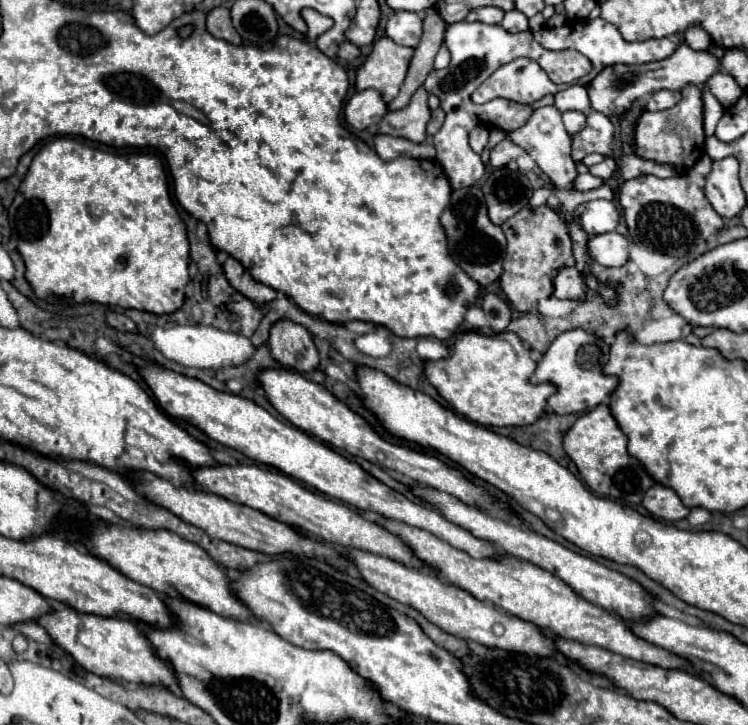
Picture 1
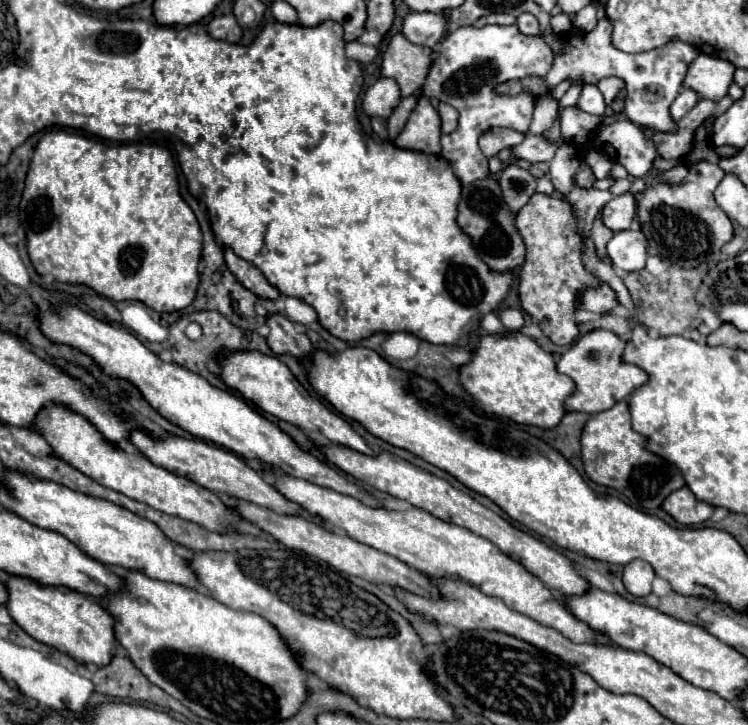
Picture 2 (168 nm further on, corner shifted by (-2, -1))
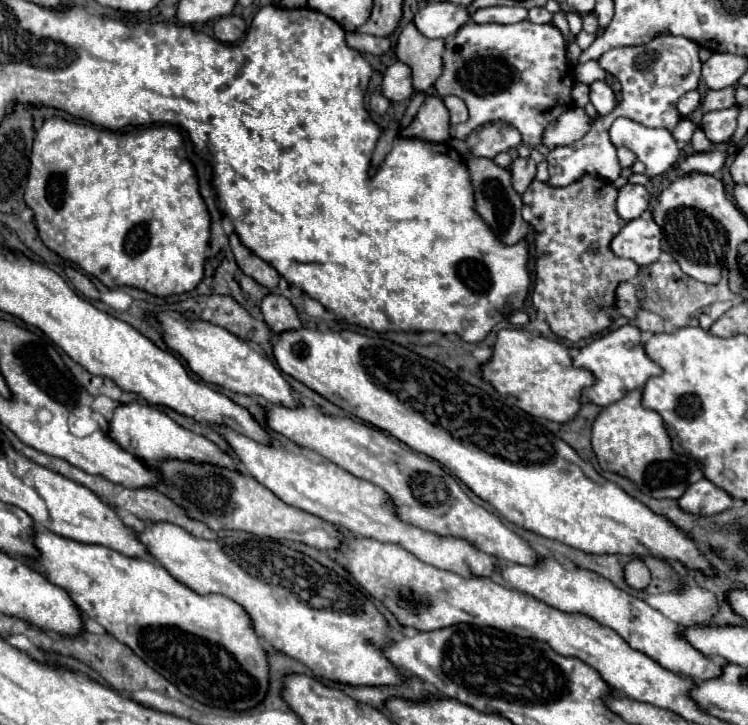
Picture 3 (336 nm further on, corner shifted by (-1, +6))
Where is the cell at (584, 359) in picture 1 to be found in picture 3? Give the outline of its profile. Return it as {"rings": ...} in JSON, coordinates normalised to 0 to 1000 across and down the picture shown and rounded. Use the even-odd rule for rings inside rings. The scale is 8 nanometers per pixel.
{"rings":[[[844,447],[817,455],[814,461],[801,463],[790,469],[785,477],[774,480],[774,486],[766,491],[766,502],[771,508],[787,510],[795,519],[795,530],[790,535],[782,535],[779,546],[798,560],[820,557],[822,552],[830,552],[838,541],[849,535],[860,535],[870,519],[884,516],[884,508],[873,497],[868,497],[860,483],[857,455]]]}

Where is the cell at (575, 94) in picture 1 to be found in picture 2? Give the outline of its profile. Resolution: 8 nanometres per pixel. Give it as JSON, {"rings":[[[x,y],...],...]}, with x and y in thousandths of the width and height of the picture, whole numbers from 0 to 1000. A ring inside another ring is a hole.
{"rings":[[[781,117],[773,148],[783,156],[802,159],[802,161],[810,156],[810,139],[807,139],[807,134],[797,117]]]}

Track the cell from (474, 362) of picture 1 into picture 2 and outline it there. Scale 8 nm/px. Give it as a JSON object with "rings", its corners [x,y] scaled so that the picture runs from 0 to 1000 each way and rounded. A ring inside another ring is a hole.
{"rings":[[[676,459],[676,462],[650,462],[642,468],[642,479],[634,487],[634,495],[615,509],[615,528],[623,534],[623,539],[639,553],[639,559],[650,570],[663,570],[671,575],[679,575],[690,583],[701,586],[717,586],[727,592],[743,589],[754,570],[754,553],[770,539],[770,528],[759,520],[743,512],[743,498],[738,487],[730,487],[714,468],[703,465],[701,459]]]}

